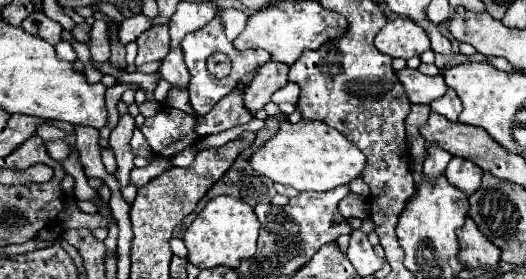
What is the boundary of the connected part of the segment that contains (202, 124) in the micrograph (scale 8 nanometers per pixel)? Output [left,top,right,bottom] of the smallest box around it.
[196,72,256,136]

